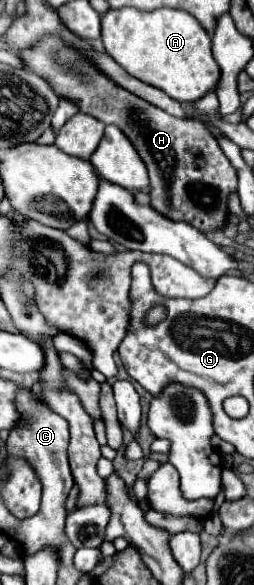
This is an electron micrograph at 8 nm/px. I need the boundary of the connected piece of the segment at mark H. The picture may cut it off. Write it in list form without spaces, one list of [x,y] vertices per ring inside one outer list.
[[[45,38],[43,44],[39,42],[31,48],[31,52],[23,52],[21,58],[35,74],[51,82],[57,96],[75,100],[81,112],[91,114],[105,124],[117,124],[127,134],[149,170],[149,194],[155,210],[167,214],[169,218],[191,222],[201,232],[223,226],[227,216],[227,196],[237,190],[237,174],[227,156],[221,152],[217,140],[201,122],[169,116],[157,106],[135,98],[135,94],[123,90],[121,86],[113,86],[109,78],[103,78],[99,70],[93,70],[81,52],[61,42],[61,38]]]

